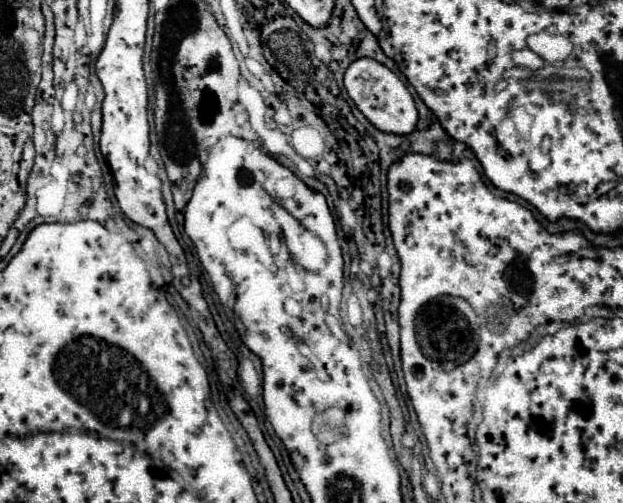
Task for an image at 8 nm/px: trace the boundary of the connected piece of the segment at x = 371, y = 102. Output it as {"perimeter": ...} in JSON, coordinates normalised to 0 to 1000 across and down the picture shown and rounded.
{"perimeter":[[[576,117],[554,141],[554,177],[560,193],[570,201],[573,217],[608,256],[618,264],[660,264],[669,249],[669,213],[647,169],[647,161],[618,129],[602,117]]]}

